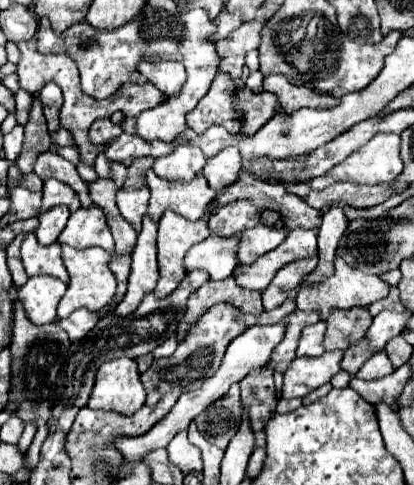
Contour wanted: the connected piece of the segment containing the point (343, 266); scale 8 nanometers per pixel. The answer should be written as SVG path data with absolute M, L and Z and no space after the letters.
M336 257L336 273L330 279L326 279L322 285L300 285L298 293L296 293L296 303L298 303L298 309L302 309L302 311L310 311L310 309L318 311L322 315L320 319L326 321L326 317L330 315L332 309L368 307L370 303L384 299L388 295L388 291L390 291L390 285L384 283L378 275L362 273Z

